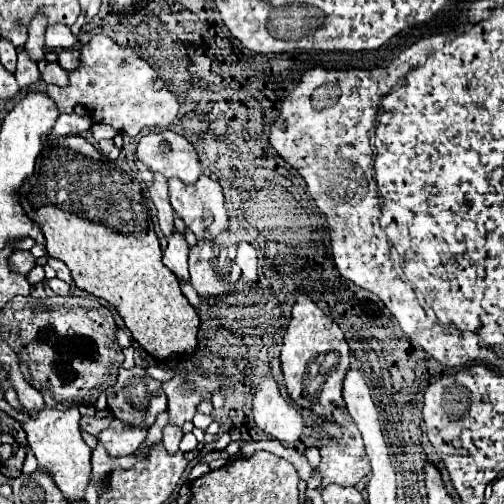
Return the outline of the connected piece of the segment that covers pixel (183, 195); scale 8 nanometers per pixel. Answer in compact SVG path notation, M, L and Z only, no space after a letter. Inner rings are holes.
M210 172L200 174L198 182L194 184L184 184L180 178L172 178L168 180L168 190L170 190L170 204L174 208L174 212L178 212L178 216L186 222L186 228L192 228L192 232L198 238L214 238L218 236L226 226L228 226L228 208L226 208L226 198L224 198L224 190L222 184L210 178Z

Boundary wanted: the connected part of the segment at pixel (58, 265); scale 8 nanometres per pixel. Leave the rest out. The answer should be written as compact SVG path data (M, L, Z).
M46 256L46 260L48 260L48 264L56 270L56 274L58 274L58 278L60 278L60 280L64 280L64 282L66 282L66 284L70 284L70 286L74 286L74 280L72 280L70 270L68 270L68 266L66 266L66 264L62 264L62 262L58 262L56 258L50 258L50 256Z

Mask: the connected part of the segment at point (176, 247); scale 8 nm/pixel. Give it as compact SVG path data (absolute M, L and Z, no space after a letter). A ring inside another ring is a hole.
M176 228L172 230L172 236L168 236L168 246L164 250L164 264L166 268L170 268L178 280L184 280L188 282L190 276L188 276L188 244L186 244L186 238L182 232L178 232Z

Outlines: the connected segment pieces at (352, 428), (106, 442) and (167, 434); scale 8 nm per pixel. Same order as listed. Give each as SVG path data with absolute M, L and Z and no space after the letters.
M334 406L332 420L322 418L320 422L320 454L322 462L318 466L322 474L322 486L338 484L338 486L356 486L364 476L370 474L370 462L364 452L362 436L352 420L352 416L346 412L346 408Z
M112 420L106 430L98 434L98 442L108 450L110 456L130 456L144 442L146 428L128 428L122 420Z
M168 424L168 426L164 428L164 438L162 438L162 444L168 448L168 452L170 452L170 454L174 454L174 452L178 450L178 444L180 444L182 436L184 436L184 432L182 432L182 428L180 428L180 426Z

